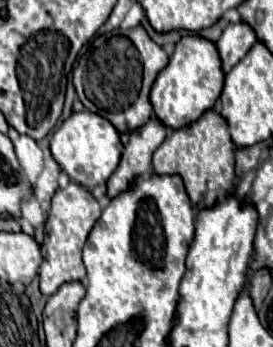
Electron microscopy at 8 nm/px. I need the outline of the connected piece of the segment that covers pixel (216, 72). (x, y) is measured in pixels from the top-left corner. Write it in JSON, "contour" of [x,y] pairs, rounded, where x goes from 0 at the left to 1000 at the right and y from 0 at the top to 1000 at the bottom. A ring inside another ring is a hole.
{"contour":[[[674,101],[645,124],[623,182],[579,210],[557,245],[549,291],[557,291],[571,337],[608,366],[659,372],[718,349],[747,320],[791,303],[813,245],[821,245],[821,205],[813,205],[813,176],[806,176],[791,124],[725,101]]]}

